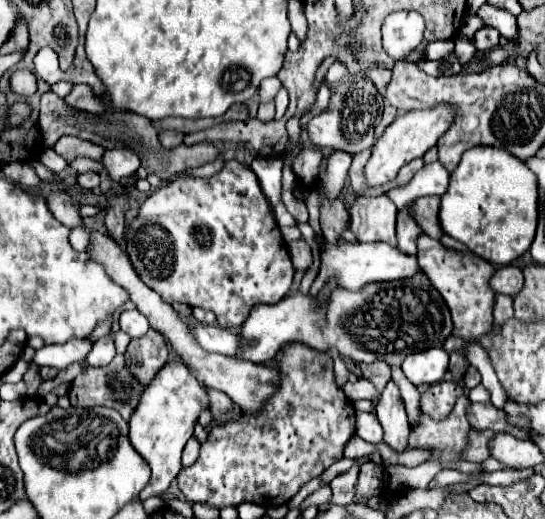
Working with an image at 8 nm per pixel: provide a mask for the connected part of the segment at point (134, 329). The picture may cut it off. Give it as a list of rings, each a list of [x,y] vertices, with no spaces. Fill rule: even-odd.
[[[131,309],[131,311],[123,311],[119,315],[119,329],[131,337],[141,337],[147,333],[149,323],[147,323],[145,315],[141,315],[137,309]]]

